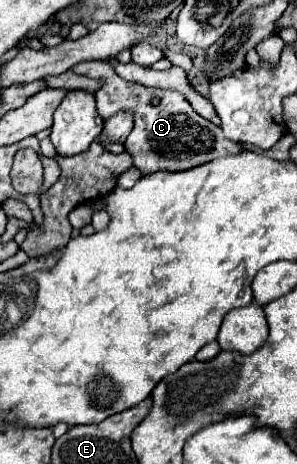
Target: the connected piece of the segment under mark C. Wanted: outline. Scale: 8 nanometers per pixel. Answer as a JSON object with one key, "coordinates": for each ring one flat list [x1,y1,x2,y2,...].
{"coordinates":[[101,60,77,64,73,72,103,80,103,86,97,90,97,112,103,120,109,120,113,114,123,110,133,114,135,126,129,138,125,140,125,150,131,154,133,166,139,168,143,174,151,174,159,170,167,170,167,172,189,170,205,162,211,162,215,158,243,150,241,144,227,140,219,126,201,118,191,108,187,98,177,90,161,90,135,82,125,82,121,76,117,76,117,72,109,62,101,62]]}

